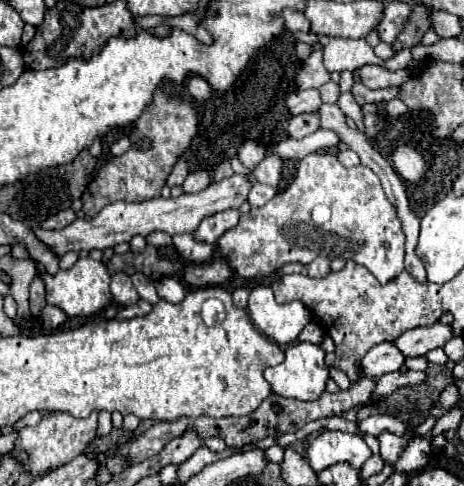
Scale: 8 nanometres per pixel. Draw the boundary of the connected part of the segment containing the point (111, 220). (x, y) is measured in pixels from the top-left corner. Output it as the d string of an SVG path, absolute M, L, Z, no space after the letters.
M233 174L231 178L225 178L221 182L211 182L203 192L197 194L181 194L179 198L151 198L151 200L143 200L143 202L113 202L107 208L103 208L95 218L91 220L83 220L77 218L73 224L65 226L63 230L41 230L35 228L35 236L45 242L49 248L55 250L57 256L63 256L65 252L73 250L105 250L111 248L115 244L121 242L131 242L133 236L147 236L151 232L167 232L171 236L175 234L187 234L187 232L195 232L195 228L199 226L199 222L205 216L211 216L215 212L227 210L227 208L239 208L245 200L247 194L251 190L251 184L245 176Z

